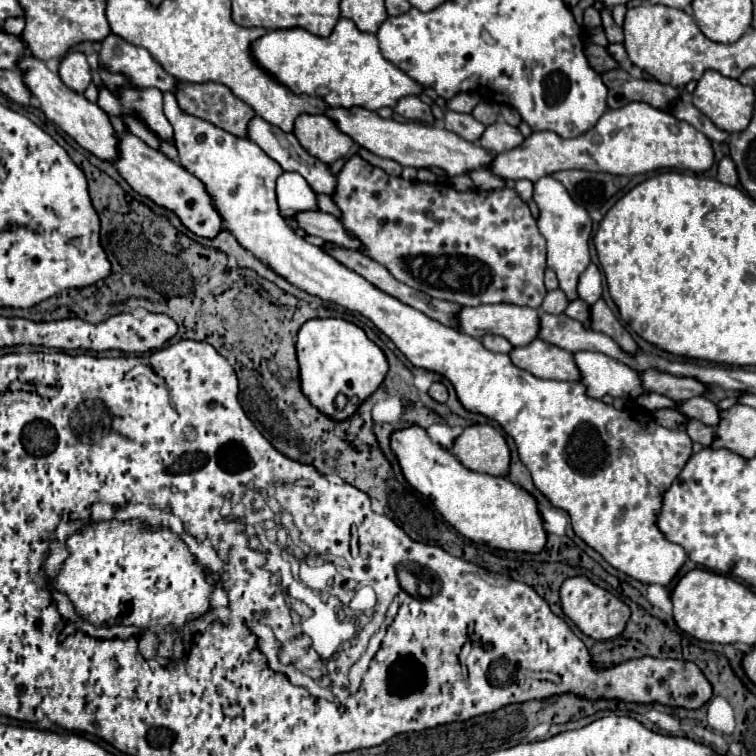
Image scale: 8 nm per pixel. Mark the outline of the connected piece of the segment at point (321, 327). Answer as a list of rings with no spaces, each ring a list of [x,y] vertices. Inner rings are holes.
[[[310,319],[298,331],[296,355],[300,365],[300,387],[308,401],[330,419],[348,419],[356,407],[364,403],[384,381],[388,363],[384,353],[366,337],[366,333],[344,319]],[[338,393],[348,397],[348,405],[340,411],[334,405]]]

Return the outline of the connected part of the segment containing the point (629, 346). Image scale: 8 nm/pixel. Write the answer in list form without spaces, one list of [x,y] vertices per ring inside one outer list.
[[[604,299],[596,301],[590,307],[590,327],[598,333],[604,333],[608,337],[612,337],[626,353],[634,355],[638,351],[636,341],[632,339],[632,335],[622,327],[622,323],[614,317],[614,313],[610,311],[610,307],[604,303]]]

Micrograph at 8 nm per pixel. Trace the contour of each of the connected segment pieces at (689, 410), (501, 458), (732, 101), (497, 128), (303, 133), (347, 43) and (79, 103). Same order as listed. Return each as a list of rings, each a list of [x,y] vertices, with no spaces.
[[[692,397],[682,401],[680,405],[676,405],[676,409],[680,413],[684,413],[688,419],[698,419],[706,425],[718,425],[718,407],[708,401],[706,397]]]
[[[472,425],[454,441],[452,453],[460,463],[476,473],[494,477],[508,475],[510,449],[502,433],[492,425]]]
[[[706,71],[704,77],[698,81],[694,93],[692,93],[692,103],[698,111],[702,111],[716,127],[720,127],[726,133],[736,133],[744,131],[752,119],[754,111],[754,89],[748,85],[738,83],[736,79],[724,77],[718,71]]]
[[[496,121],[486,127],[478,141],[490,153],[504,153],[518,147],[524,141],[524,137],[516,127],[508,125],[506,121]]]
[[[300,115],[294,125],[294,135],[312,157],[328,165],[346,157],[354,145],[326,115]]]
[[[340,19],[328,37],[316,37],[300,27],[270,31],[252,43],[252,55],[290,91],[322,97],[330,107],[356,105],[378,111],[380,107],[394,107],[400,97],[422,91],[414,79],[382,57],[376,35],[358,31],[350,19]]]
[[[26,57],[20,63],[20,69],[22,69],[22,75],[24,75],[24,81],[26,81],[28,89],[40,101],[40,109],[46,113],[46,117],[50,121],[54,121],[80,147],[84,147],[86,151],[90,151],[98,159],[102,159],[102,161],[116,161],[116,131],[114,131],[106,111],[102,111],[96,103],[90,103],[84,95],[78,95],[76,91],[68,89],[60,81],[58,73],[50,71],[46,67],[46,63],[36,59],[36,57]]]

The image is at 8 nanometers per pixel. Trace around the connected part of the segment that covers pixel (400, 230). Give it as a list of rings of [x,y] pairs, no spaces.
[[[354,153],[346,159],[336,177],[332,201],[340,209],[340,221],[348,227],[348,235],[356,235],[356,239],[360,239],[358,251],[384,265],[392,277],[408,283],[412,289],[460,305],[512,303],[538,309],[544,301],[546,241],[536,227],[536,219],[532,217],[528,203],[510,187],[460,193],[448,185],[392,177]]]

